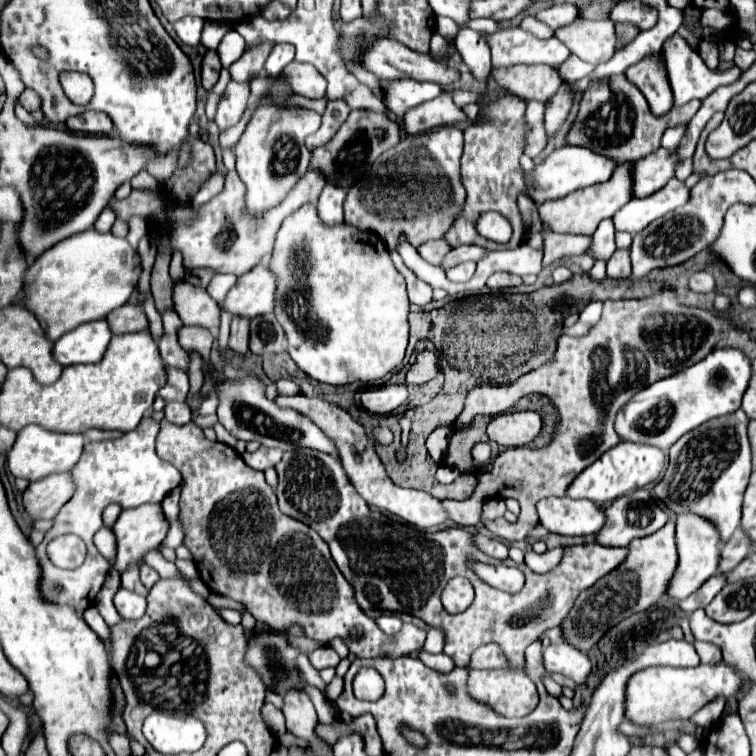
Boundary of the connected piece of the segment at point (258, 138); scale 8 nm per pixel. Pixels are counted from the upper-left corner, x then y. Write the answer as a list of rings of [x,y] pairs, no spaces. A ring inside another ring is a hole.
[[[282,75],[272,79],[274,81],[268,93],[260,97],[260,103],[246,131],[236,143],[236,169],[248,189],[246,211],[250,215],[264,213],[278,205],[304,175],[304,171],[308,169],[308,149],[304,145],[304,139],[320,129],[322,119],[316,111],[310,111],[306,107],[284,107],[282,101],[292,95],[292,89]]]

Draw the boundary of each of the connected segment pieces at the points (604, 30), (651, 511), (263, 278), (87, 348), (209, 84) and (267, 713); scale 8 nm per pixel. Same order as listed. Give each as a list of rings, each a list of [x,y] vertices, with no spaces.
[[[578,16],[574,23],[560,27],[556,37],[572,54],[595,66],[607,62],[614,54],[616,36],[611,20],[590,20]]]
[[[636,489],[626,493],[624,497],[606,505],[604,513],[606,513],[606,523],[600,529],[600,533],[596,533],[596,543],[604,547],[628,547],[632,539],[652,535],[668,521],[668,513],[658,507],[648,489]]]
[[[258,265],[236,281],[236,285],[226,293],[226,299],[218,303],[218,307],[230,315],[254,319],[272,313],[274,291],[276,277],[268,273],[268,267]]]
[[[104,319],[90,321],[62,335],[54,343],[52,355],[54,355],[54,361],[58,361],[64,367],[76,365],[76,363],[94,363],[102,359],[110,339],[112,339],[112,333]]]
[[[208,51],[202,59],[202,85],[206,91],[210,91],[216,85],[218,77],[220,77],[220,69],[222,69],[222,65],[220,65],[218,53]]]
[[[266,703],[262,709],[262,717],[268,725],[268,729],[272,729],[272,733],[276,733],[276,737],[282,737],[286,733],[286,725],[284,725],[284,715],[280,713],[280,709],[276,709],[272,703]]]

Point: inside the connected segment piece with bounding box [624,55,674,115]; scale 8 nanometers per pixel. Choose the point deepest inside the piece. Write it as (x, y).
(650, 76)

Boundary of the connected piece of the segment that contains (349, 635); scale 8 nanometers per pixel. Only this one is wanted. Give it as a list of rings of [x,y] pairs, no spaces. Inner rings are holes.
[[[160,421],[160,433],[156,437],[156,453],[160,459],[168,461],[170,465],[174,465],[180,473],[182,473],[182,495],[180,495],[180,515],[178,515],[178,521],[180,521],[180,527],[184,529],[184,541],[182,545],[188,547],[188,551],[192,553],[192,559],[198,567],[198,573],[200,573],[200,579],[206,583],[206,587],[218,595],[228,595],[230,599],[234,601],[240,601],[246,605],[246,609],[256,617],[256,619],[264,619],[266,625],[270,623],[272,627],[292,627],[292,625],[298,625],[302,627],[304,635],[322,643],[322,645],[328,645],[334,637],[340,637],[346,645],[348,645],[348,651],[360,659],[376,659],[376,657],[390,657],[390,659],[396,659],[396,657],[402,657],[402,655],[410,655],[412,651],[416,649],[422,649],[424,645],[424,639],[426,639],[426,631],[418,629],[416,625],[412,623],[404,623],[404,627],[396,633],[396,635],[384,635],[384,631],[380,631],[380,627],[356,605],[354,601],[354,589],[352,585],[344,579],[344,575],[340,573],[340,569],[336,567],[336,563],[332,561],[330,557],[330,551],[328,551],[328,545],[322,541],[322,537],[312,531],[308,525],[292,519],[292,517],[286,517],[280,509],[278,509],[278,501],[276,501],[276,495],[272,491],[272,487],[266,483],[264,479],[264,473],[262,471],[256,471],[252,467],[248,467],[242,457],[228,445],[224,443],[218,443],[218,441],[208,441],[202,433],[202,429],[198,425],[194,425],[192,421],[188,425],[172,425],[168,421]]]

